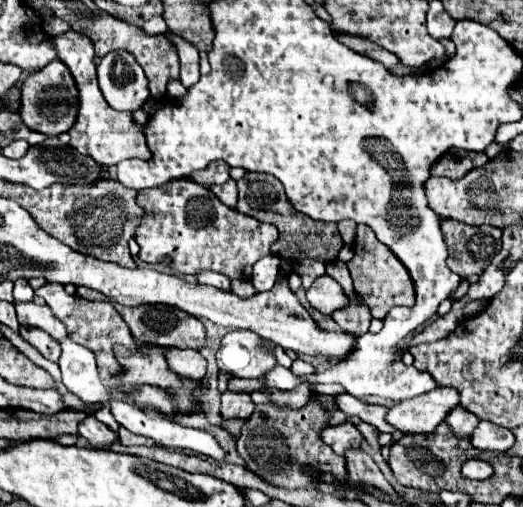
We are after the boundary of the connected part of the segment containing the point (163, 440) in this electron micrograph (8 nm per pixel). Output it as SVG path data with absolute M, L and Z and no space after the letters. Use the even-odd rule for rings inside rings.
M114 397L108 399L108 405L110 405L110 409L112 409L114 419L116 419L122 427L126 427L128 431L134 431L134 433L138 433L138 435L144 435L144 437L154 439L160 447L192 451L192 453L198 453L198 455L206 455L206 457L210 457L210 459L214 459L214 461L218 461L218 463L222 463L224 457L226 457L226 453L224 453L224 449L218 445L218 441L216 441L210 433L206 433L206 431L200 431L200 429L194 429L194 427L184 427L184 425L180 425L180 423L176 423L176 421L166 419L166 417L160 415L160 413L146 413L146 411L138 409L136 405L118 401L118 399L114 399Z

